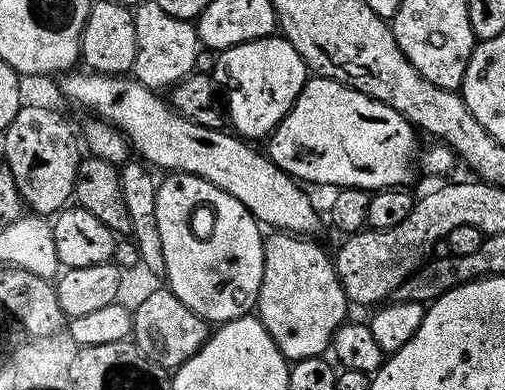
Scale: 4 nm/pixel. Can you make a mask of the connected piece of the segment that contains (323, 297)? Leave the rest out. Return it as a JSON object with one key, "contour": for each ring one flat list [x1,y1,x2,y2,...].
{"contour":[[274,232,263,241,264,272,256,316,291,363,317,358,331,349,334,334,347,321,348,299,334,271,333,257,310,236]]}

